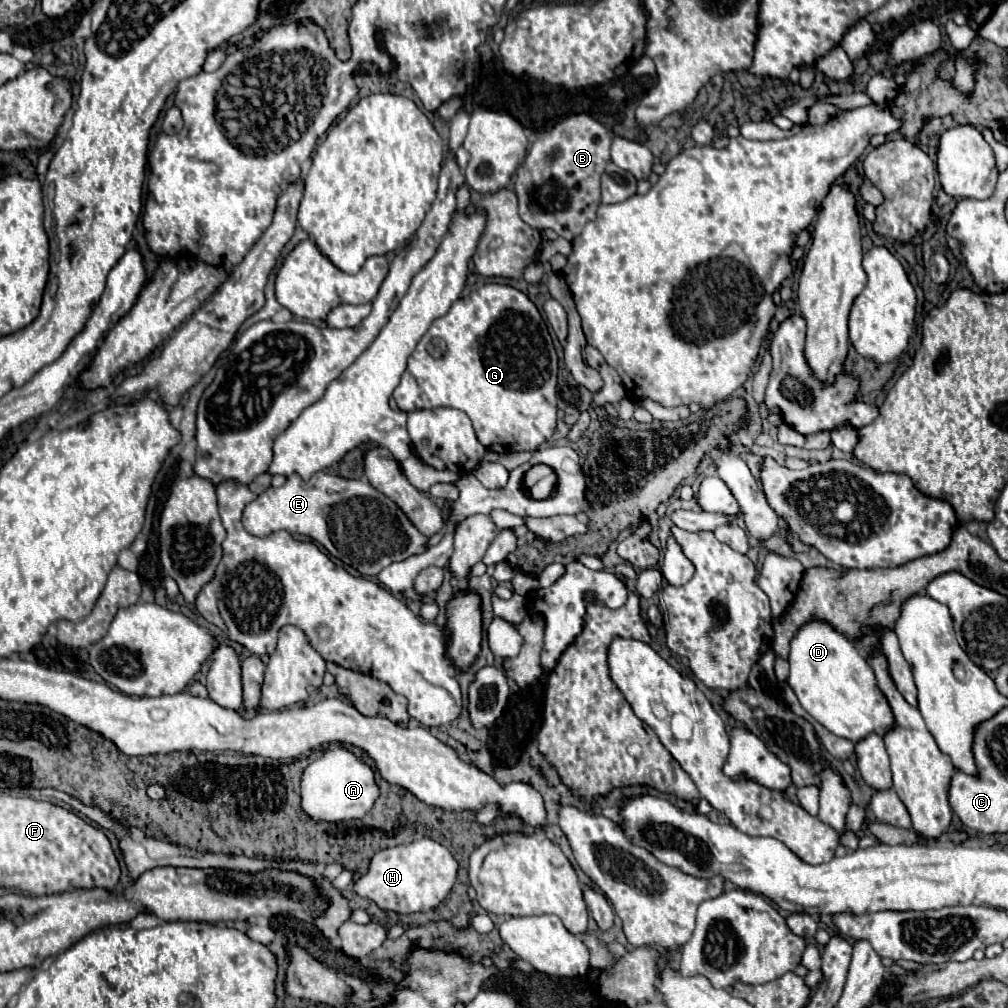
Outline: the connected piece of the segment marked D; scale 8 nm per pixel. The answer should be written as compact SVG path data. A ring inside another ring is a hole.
M810 621L804 627L800 627L790 643L788 663L790 663L788 685L794 689L802 707L816 721L820 721L830 733L844 737L852 743L858 743L872 733L886 735L888 731L892 731L896 727L892 707L876 683L874 669L868 665L864 655L860 655L860 651L854 647L854 643L850 639L846 639L842 633L838 633L832 625L828 625L824 621Z

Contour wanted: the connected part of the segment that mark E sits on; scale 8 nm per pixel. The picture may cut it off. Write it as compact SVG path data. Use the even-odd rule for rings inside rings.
M324 471L316 473L310 481L290 475L282 487L266 489L256 501L246 505L242 523L256 537L266 537L280 529L306 535L364 577L376 577L390 563L404 561L428 549L428 537L414 527L390 497L374 489L368 481L342 479Z

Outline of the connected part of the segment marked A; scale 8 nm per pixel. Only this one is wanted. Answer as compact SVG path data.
M332 743L326 749L326 753L320 759L316 759L314 763L310 763L302 773L302 809L312 821L320 823L320 821L360 819L372 809L376 799L378 799L378 787L374 783L372 769L368 765L364 765L362 761L358 761L358 757L354 757L350 751L342 749L340 743Z

